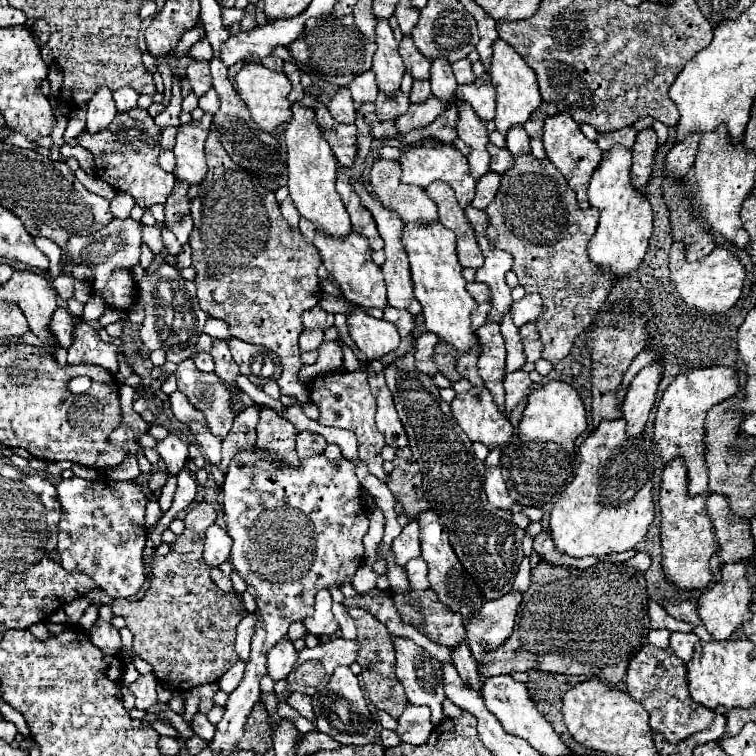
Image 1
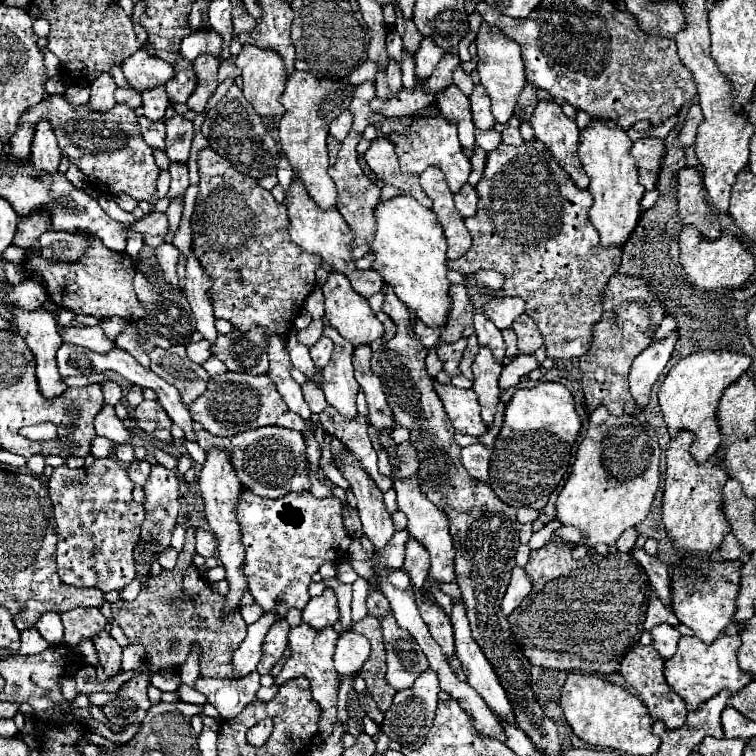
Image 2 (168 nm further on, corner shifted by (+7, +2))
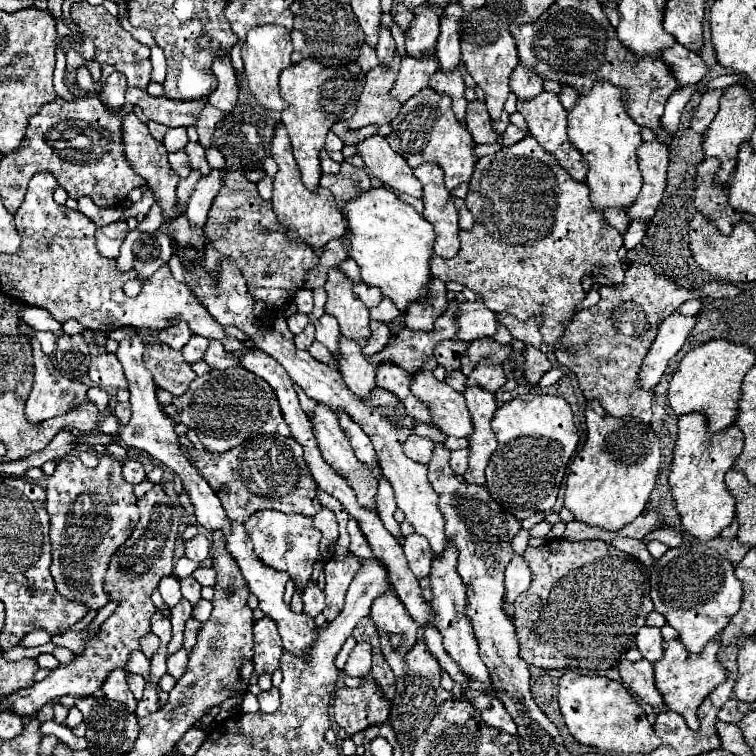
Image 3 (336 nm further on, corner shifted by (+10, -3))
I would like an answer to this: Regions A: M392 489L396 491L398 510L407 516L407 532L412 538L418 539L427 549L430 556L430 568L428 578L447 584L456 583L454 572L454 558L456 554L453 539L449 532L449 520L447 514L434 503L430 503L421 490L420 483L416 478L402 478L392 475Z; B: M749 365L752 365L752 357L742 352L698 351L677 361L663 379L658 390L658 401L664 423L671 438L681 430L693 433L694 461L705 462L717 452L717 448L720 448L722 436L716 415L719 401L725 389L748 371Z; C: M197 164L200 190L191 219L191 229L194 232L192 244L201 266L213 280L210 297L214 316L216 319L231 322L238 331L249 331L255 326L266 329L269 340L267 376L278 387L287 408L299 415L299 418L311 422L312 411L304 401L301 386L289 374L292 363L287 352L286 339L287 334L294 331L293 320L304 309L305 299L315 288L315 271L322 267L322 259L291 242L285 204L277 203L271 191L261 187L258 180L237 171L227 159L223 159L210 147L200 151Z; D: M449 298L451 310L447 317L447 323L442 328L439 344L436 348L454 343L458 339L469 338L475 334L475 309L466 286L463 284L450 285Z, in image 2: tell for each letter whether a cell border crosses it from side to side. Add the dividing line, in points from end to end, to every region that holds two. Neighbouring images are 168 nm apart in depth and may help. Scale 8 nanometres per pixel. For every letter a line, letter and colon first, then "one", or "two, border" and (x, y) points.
A: one
B: one
C: one
D: one

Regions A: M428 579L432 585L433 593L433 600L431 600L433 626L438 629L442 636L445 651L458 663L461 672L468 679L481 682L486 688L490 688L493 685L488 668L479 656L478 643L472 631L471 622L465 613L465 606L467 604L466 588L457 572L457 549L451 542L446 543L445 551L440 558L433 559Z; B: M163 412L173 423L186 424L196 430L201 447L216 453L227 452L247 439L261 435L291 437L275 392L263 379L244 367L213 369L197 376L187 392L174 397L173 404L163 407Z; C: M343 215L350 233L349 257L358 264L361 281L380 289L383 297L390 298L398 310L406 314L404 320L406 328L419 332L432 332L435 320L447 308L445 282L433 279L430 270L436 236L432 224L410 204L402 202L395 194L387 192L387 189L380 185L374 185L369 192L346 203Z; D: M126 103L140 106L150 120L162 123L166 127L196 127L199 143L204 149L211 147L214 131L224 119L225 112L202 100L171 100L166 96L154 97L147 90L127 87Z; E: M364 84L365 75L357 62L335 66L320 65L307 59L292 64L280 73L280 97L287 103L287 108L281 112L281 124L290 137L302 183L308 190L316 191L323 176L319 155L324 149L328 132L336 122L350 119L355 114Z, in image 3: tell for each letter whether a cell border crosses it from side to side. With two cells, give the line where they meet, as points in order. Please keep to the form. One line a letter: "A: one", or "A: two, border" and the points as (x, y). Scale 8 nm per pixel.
A: one
B: one
C: two, border (432, 278), (429, 282), (427, 298), (420, 302), (412, 303), (405, 313)
D: two, border (206, 101), (195, 116), (193, 124)
E: one

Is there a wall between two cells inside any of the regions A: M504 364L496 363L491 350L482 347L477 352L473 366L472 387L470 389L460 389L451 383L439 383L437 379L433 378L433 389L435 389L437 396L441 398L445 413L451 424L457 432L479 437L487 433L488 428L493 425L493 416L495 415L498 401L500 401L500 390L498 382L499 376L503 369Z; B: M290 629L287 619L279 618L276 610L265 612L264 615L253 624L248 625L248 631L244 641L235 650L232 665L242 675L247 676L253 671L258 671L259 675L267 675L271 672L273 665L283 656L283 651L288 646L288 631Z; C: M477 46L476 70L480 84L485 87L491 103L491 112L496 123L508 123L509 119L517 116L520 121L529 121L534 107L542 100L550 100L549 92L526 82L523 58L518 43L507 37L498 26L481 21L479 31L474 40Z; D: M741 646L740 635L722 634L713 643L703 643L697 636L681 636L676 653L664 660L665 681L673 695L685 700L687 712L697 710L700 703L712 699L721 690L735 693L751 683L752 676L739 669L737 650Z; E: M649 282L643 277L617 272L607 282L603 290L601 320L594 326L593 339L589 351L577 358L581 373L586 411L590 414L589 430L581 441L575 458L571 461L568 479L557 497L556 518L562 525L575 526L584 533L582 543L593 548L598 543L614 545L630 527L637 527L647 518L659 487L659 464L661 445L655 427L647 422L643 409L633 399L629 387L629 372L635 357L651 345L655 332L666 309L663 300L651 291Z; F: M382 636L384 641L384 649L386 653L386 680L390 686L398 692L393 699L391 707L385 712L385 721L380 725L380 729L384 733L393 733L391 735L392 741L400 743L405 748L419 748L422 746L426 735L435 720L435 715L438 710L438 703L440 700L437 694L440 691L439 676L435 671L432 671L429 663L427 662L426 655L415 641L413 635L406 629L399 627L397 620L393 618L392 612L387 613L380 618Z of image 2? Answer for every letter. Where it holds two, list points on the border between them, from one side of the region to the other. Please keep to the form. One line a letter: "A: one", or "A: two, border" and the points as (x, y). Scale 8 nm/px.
A: two, border (469, 389), (476, 395), (480, 418), (488, 427)
B: two, border (280, 618), (269, 627), (264, 636), (261, 645), (261, 655), (256, 664), (256, 669)
C: two, border (525, 81), (516, 96), (514, 113)
D: one
E: two, border (589, 413), (601, 404), (614, 416), (626, 413), (642, 413)
F: two, border (429, 668), (426, 668), (408, 687), (402, 688), (398, 692)

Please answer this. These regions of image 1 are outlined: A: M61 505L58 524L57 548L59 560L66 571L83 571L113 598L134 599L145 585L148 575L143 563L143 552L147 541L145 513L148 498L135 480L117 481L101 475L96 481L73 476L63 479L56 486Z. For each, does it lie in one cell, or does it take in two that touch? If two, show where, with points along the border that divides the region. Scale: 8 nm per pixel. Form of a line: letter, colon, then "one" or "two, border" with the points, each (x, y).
A: one

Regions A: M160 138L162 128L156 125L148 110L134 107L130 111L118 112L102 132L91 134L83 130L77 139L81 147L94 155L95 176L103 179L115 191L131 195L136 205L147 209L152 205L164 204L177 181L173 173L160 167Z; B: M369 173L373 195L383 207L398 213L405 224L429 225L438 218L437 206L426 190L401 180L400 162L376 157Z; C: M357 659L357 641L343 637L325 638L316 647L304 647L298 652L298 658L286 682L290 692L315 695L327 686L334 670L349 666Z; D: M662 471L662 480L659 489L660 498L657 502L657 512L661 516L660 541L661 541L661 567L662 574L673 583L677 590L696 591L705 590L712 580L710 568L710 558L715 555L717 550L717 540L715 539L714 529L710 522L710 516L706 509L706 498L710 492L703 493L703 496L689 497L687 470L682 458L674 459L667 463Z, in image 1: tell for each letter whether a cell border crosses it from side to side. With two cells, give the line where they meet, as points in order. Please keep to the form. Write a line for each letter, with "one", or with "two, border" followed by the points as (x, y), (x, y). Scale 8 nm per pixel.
A: one
B: one
C: one
D: one

